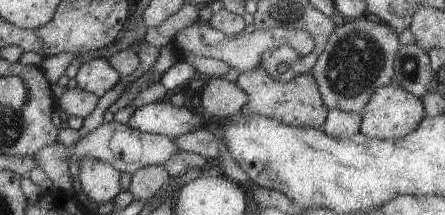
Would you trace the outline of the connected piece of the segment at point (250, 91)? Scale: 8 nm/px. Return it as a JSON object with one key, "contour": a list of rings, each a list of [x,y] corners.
{"contour":[[[258,65],[250,72],[240,73],[235,84],[247,95],[246,105],[240,110],[242,116],[264,116],[274,118],[286,126],[302,126],[316,130],[320,130],[324,125],[327,109],[322,104],[316,82],[309,73],[297,75],[287,82],[277,82]]]}

